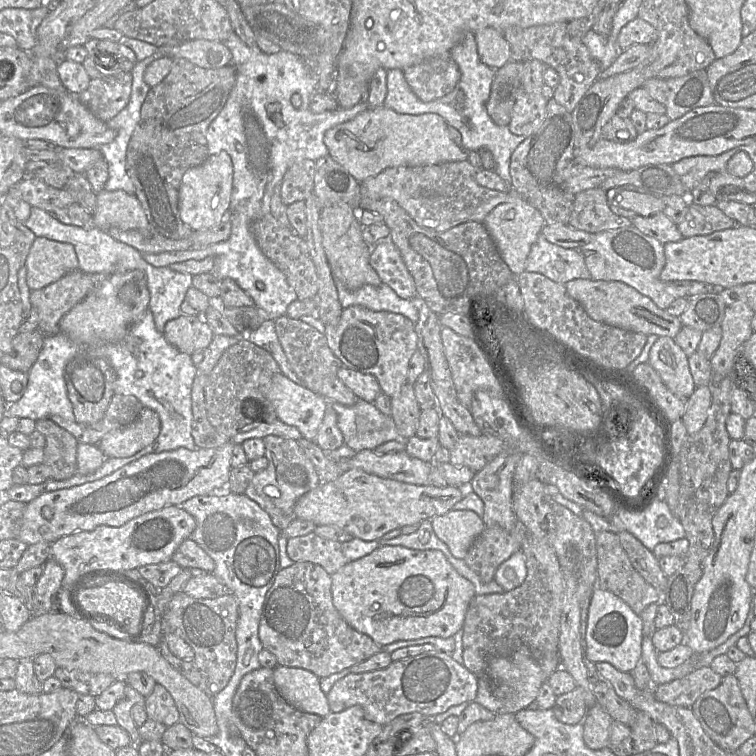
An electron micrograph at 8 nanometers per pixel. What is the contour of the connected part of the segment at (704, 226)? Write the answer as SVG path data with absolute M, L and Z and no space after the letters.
M689 204L684 220L677 225L683 237L708 235L716 231L736 227L738 224L716 206Z

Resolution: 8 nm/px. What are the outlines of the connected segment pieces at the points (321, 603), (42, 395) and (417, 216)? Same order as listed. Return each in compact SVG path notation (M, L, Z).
M294 562L275 574L263 604L258 635L263 648L277 658L278 664L304 668L319 678L338 673L383 651L371 637L352 628L339 614L332 600L331 575L320 565Z
M63 333L45 336L42 350L28 371L28 383L23 396L16 402L7 403L5 415L30 418L35 421L58 415L67 421L76 421L73 406L67 394L64 369L78 348L78 344Z
M467 160L445 162L424 166L396 166L390 167L378 175L370 177L363 182L362 196L371 198L391 198L396 201L407 214L421 227L432 229L436 232L444 232L454 226L465 222L481 222L498 205L512 201L517 193L512 189L509 192L501 192L479 185L475 180L477 169Z

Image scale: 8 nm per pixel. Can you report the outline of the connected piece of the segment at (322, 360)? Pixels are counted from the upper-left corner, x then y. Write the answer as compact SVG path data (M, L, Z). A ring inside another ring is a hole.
M286 315L275 319L274 325L291 368L303 381L304 387L319 394L323 379L336 376L338 370L344 366L329 347L325 334L299 319Z

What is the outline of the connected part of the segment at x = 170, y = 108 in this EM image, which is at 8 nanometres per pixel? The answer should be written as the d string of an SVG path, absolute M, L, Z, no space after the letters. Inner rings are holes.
M175 58L169 74L159 84L150 88L141 106L139 122L127 146L126 171L135 186L134 195L146 214L150 230L167 239L186 239L194 232L180 218L179 187L184 173L202 164L209 156L207 129L225 106L235 81L236 69L231 64L206 69L186 59Z

